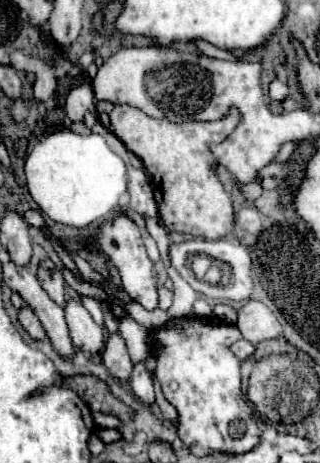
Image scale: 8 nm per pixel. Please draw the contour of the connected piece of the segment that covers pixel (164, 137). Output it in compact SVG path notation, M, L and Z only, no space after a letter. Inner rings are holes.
M115 105L111 111L111 131L135 153L151 177L159 221L167 231L189 233L201 239L221 239L233 231L233 207L229 195L213 171L213 155L209 141L223 141L239 125L237 113L229 113L225 121L173 125L165 119L153 119L131 105Z

